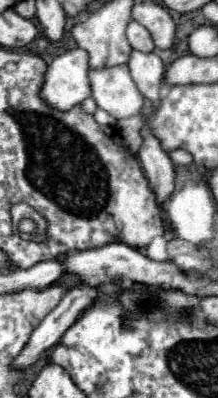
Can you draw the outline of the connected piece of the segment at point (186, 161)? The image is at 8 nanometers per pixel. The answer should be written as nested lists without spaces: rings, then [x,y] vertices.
[[[172,151],[170,153],[170,161],[176,167],[188,167],[188,165],[192,165],[192,155],[188,151]]]

